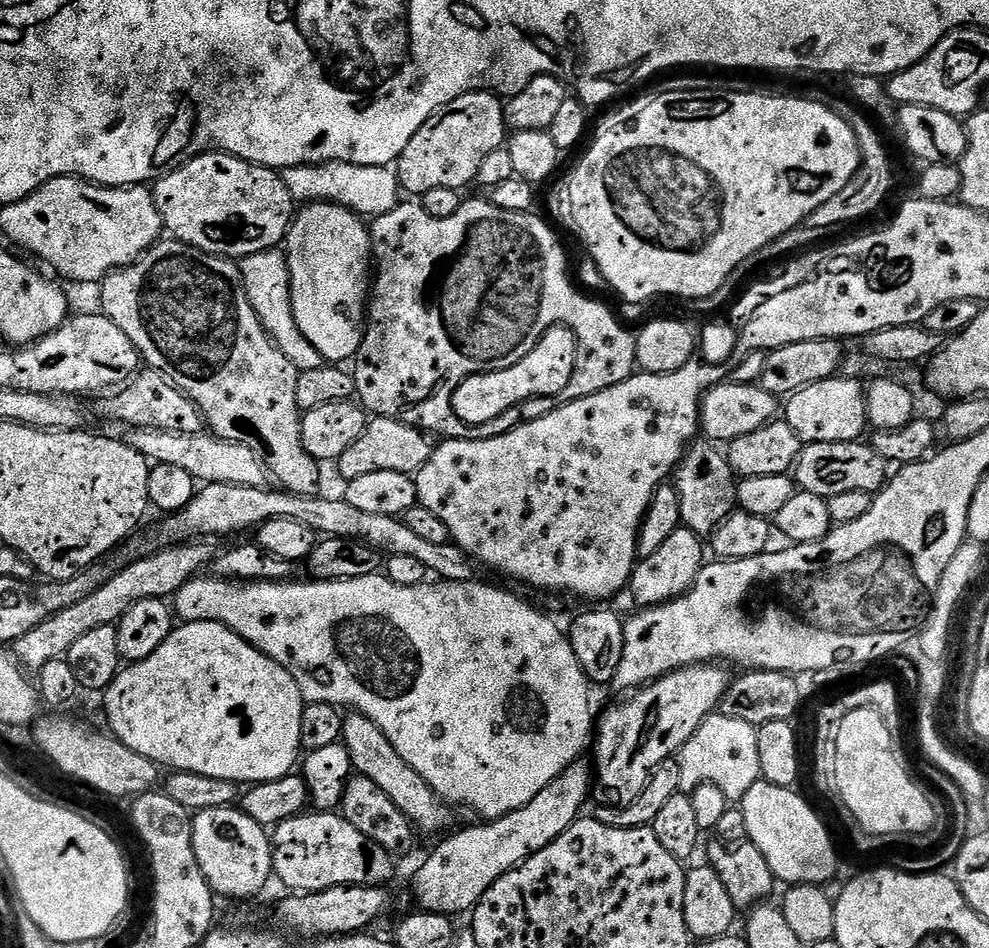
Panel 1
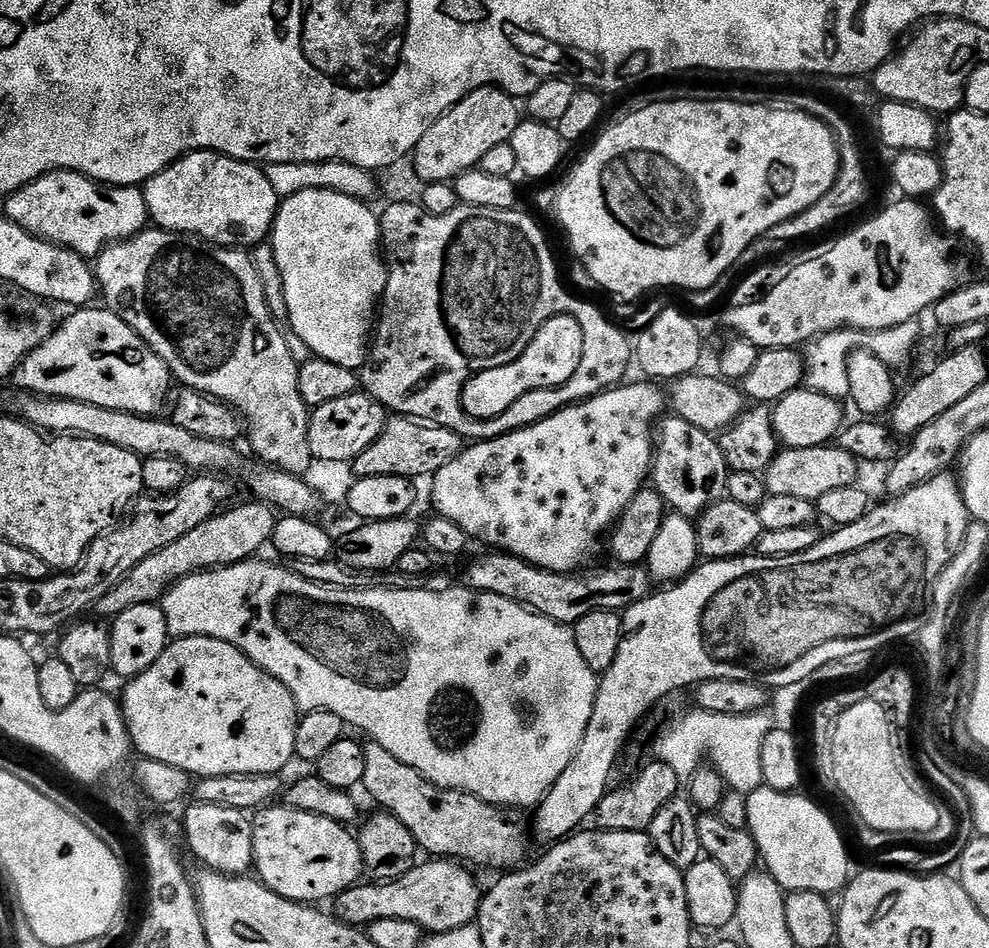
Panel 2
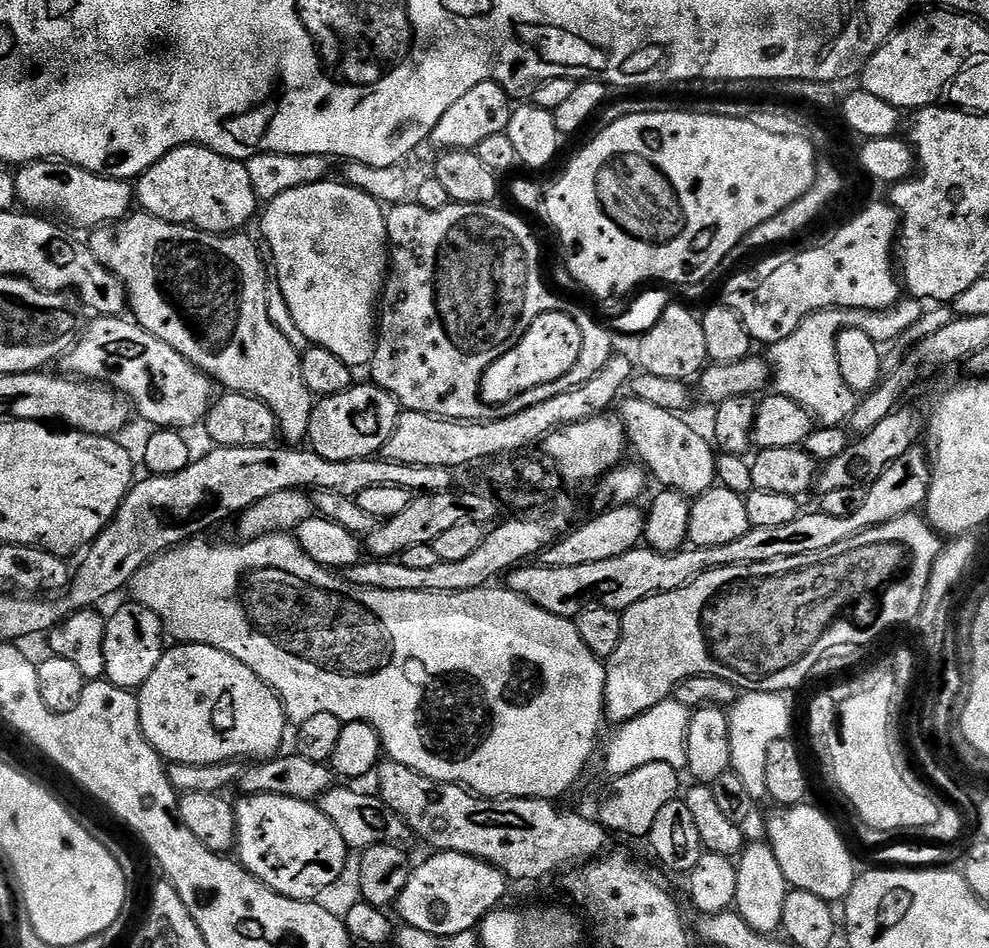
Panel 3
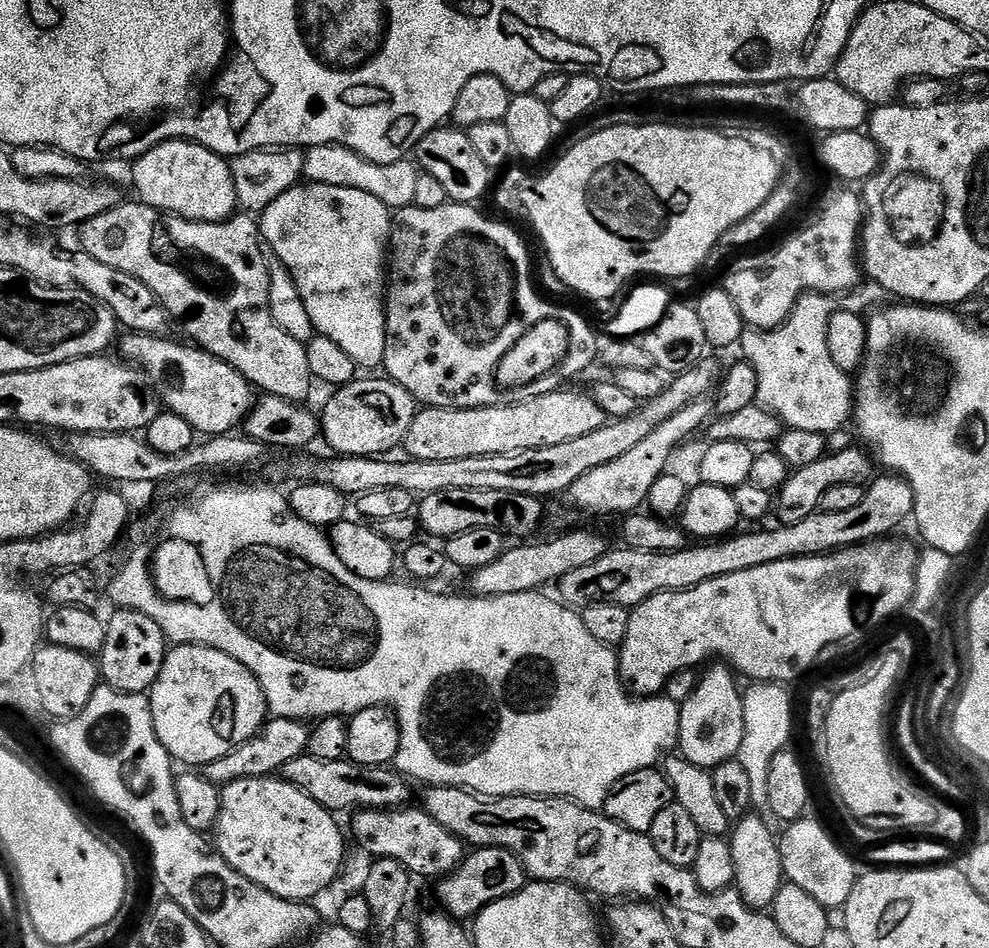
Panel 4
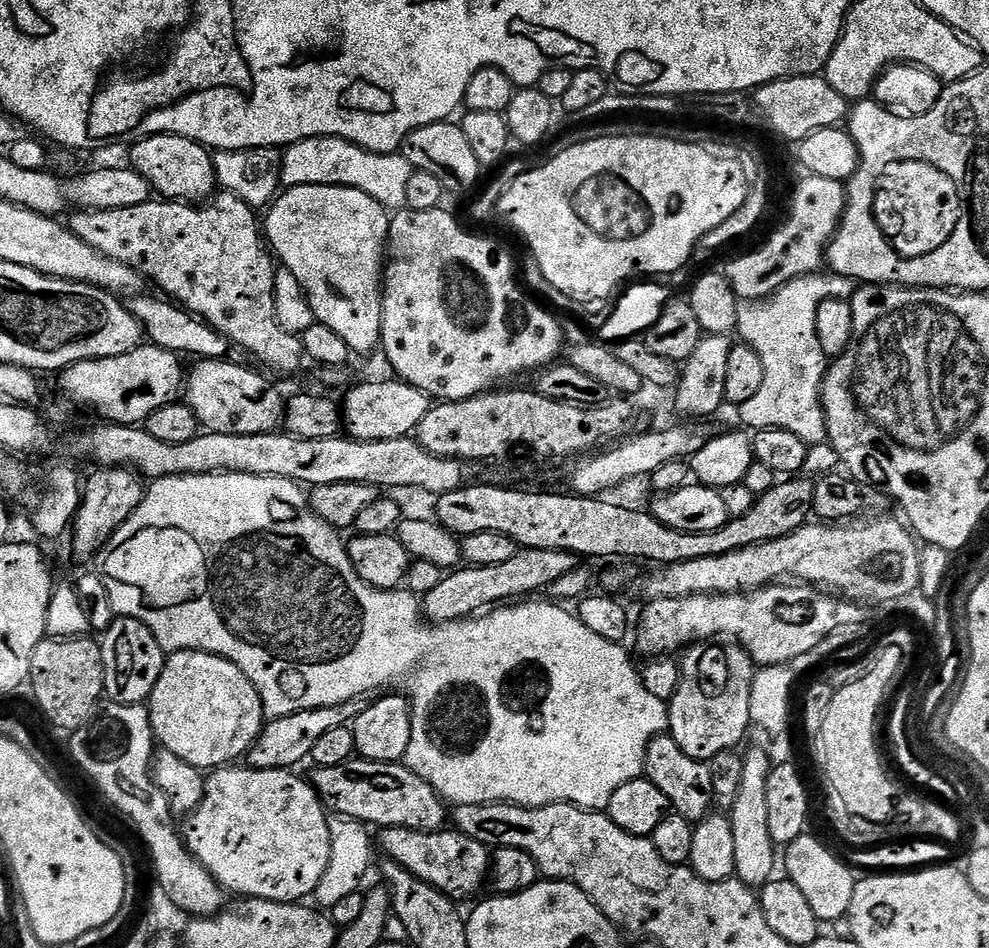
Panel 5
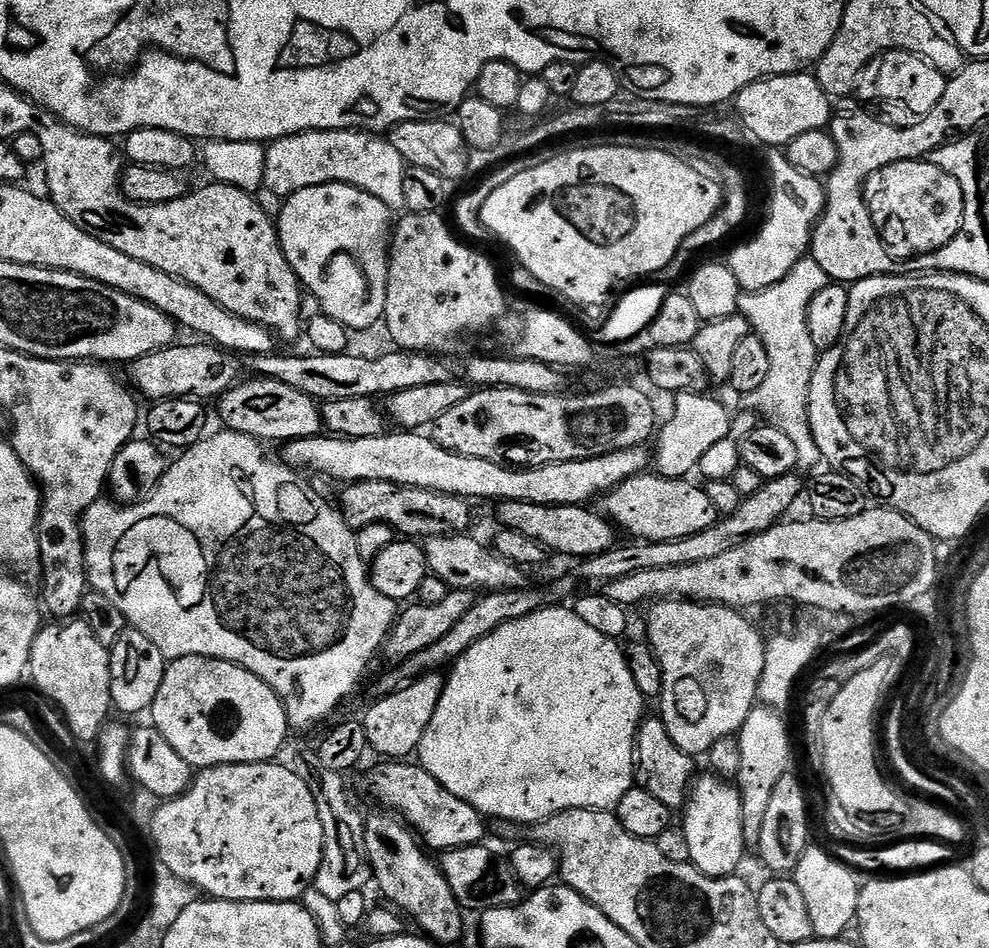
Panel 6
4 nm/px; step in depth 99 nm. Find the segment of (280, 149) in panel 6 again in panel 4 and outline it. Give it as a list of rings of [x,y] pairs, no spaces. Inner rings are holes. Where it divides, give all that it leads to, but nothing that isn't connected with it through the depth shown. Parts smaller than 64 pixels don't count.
[[[323,144],[304,152],[303,179],[307,183],[366,190],[366,194],[374,194],[374,198],[378,198],[378,202],[385,204],[389,210],[413,207],[415,188],[420,175],[420,168],[411,159],[405,158],[393,164],[379,164],[362,158],[354,150],[343,148],[341,144]]]

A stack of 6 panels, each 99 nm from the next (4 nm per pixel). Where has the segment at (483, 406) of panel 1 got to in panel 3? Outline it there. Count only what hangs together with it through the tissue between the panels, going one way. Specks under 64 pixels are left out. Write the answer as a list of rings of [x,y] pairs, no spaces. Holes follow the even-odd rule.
[[[564,311],[542,314],[531,323],[515,347],[486,369],[480,379],[480,397],[486,405],[502,405],[526,390],[557,381],[578,362],[581,350],[582,332],[572,318]]]

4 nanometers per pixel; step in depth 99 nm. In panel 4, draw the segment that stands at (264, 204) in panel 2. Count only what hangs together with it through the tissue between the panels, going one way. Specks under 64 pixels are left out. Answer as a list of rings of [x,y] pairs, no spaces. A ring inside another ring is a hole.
[[[182,139],[156,144],[137,158],[131,168],[139,203],[154,210],[203,224],[221,224],[223,220],[231,220],[237,211],[231,163],[201,144]]]

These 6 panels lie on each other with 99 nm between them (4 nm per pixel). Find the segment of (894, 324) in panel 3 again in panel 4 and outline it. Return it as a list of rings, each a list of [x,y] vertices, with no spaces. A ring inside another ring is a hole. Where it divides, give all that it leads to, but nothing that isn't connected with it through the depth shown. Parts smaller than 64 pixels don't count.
[[[871,282],[857,284],[851,292],[843,293],[842,300],[840,296],[808,292],[805,296],[801,296],[784,324],[779,324],[777,328],[772,328],[768,332],[745,331],[738,348],[739,351],[744,351],[743,359],[746,363],[754,366],[754,374],[758,374],[756,404],[774,413],[785,429],[814,430],[827,434],[845,427],[854,416],[854,380],[849,373],[838,370],[834,358],[830,358],[828,327],[834,314],[841,311],[841,308],[846,312],[864,314],[881,303],[880,296],[882,297],[882,289]]]

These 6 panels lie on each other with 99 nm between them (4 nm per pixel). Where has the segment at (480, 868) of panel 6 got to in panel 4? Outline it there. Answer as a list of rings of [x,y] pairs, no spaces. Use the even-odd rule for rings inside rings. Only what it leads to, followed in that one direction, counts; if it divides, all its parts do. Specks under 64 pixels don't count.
[[[405,806],[403,808],[361,808],[352,820],[352,836],[356,839],[355,847],[375,857],[378,860],[393,860],[403,866],[413,877],[436,876],[443,878],[451,874],[455,868],[464,863],[466,845],[459,840],[446,826],[434,822],[430,814],[424,812],[423,807]]]

